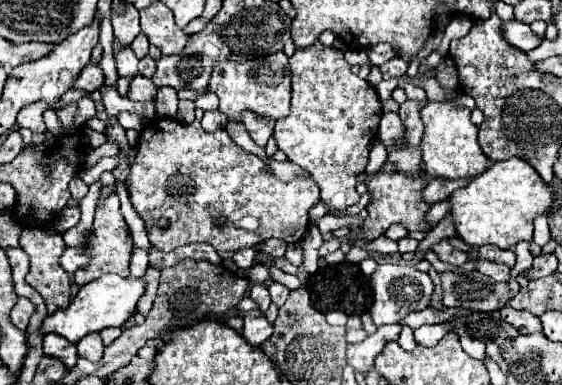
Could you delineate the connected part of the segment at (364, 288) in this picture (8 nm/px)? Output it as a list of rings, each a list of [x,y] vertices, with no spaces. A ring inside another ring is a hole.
[[[339,263],[339,265],[323,265],[319,271],[307,277],[307,289],[311,295],[311,303],[321,313],[327,311],[343,311],[347,315],[363,315],[373,305],[373,293],[369,279],[361,273],[359,265],[355,263]]]

